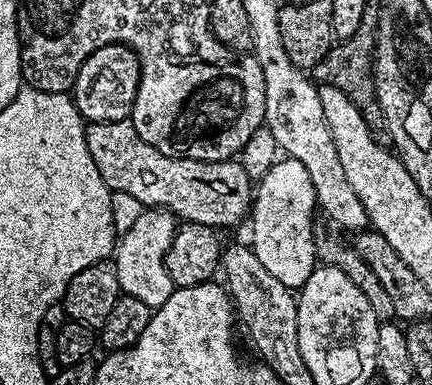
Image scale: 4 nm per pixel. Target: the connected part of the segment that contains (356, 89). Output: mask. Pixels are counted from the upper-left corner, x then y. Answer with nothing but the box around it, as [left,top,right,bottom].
[313,20,391,146]

